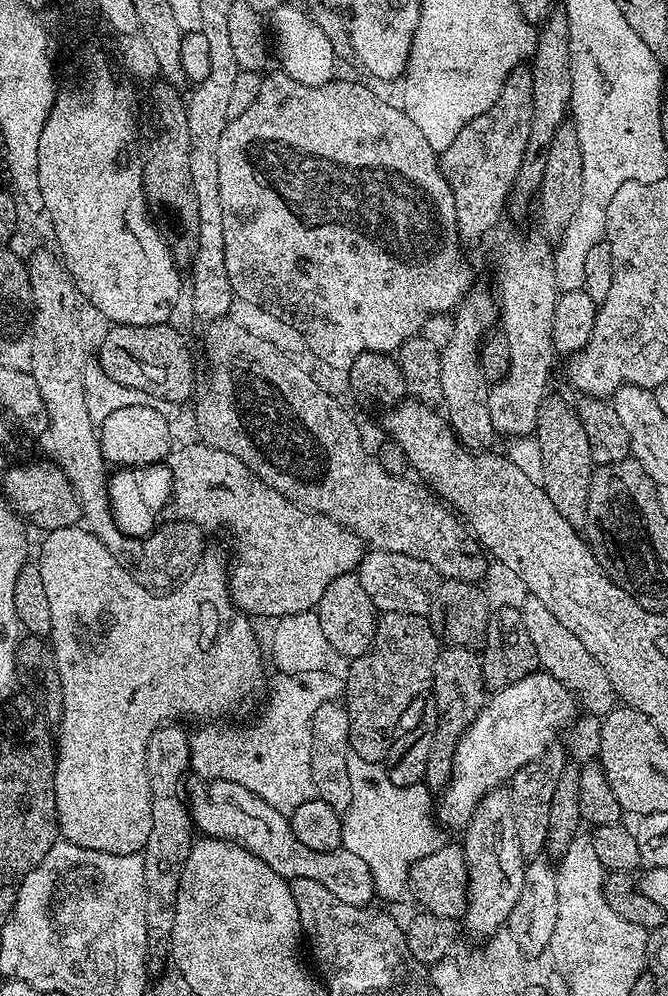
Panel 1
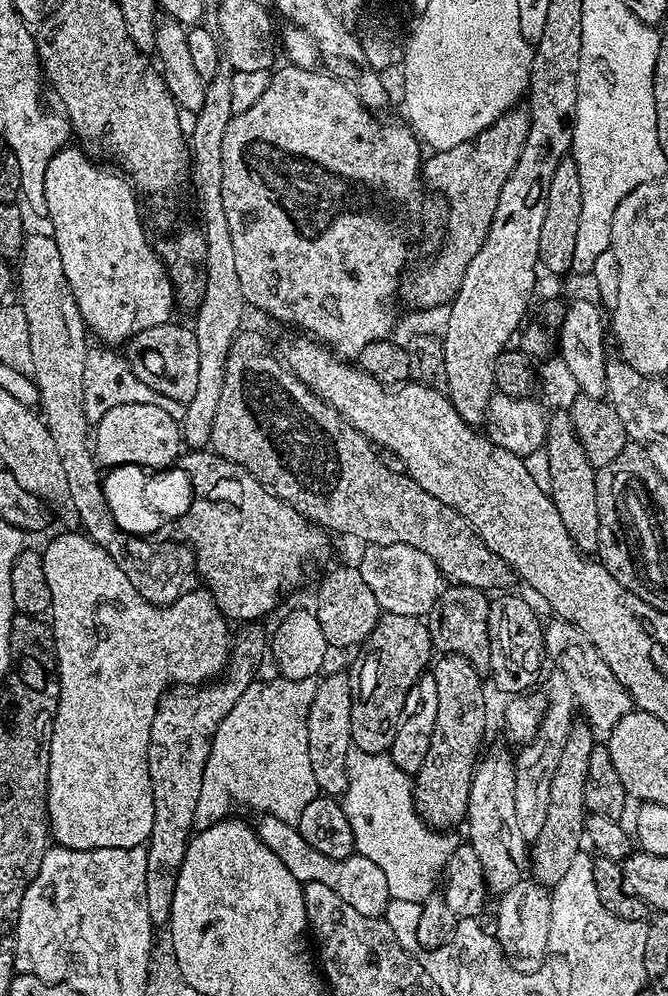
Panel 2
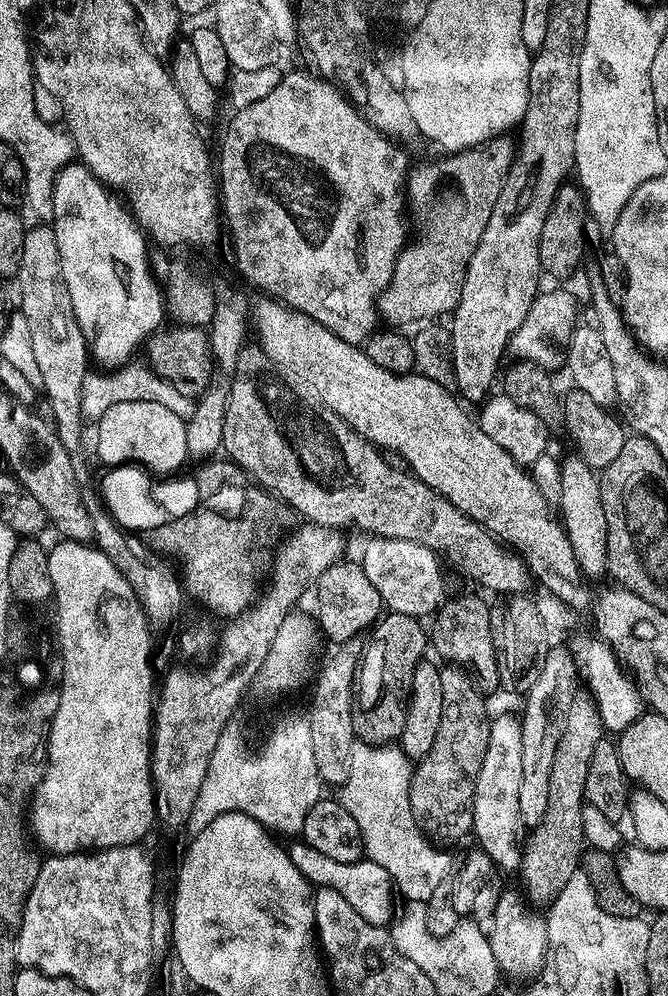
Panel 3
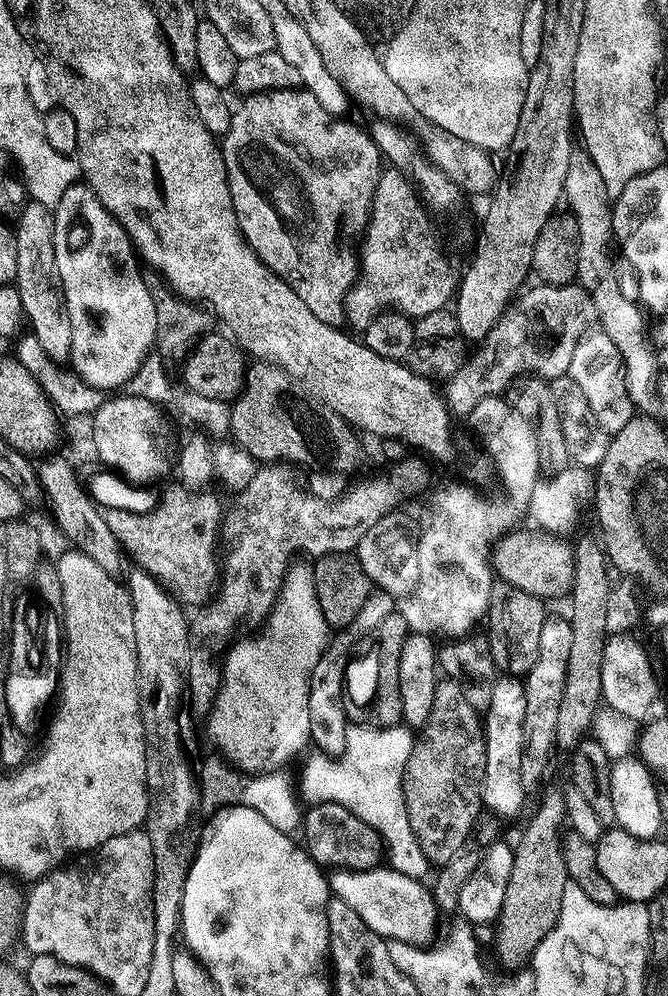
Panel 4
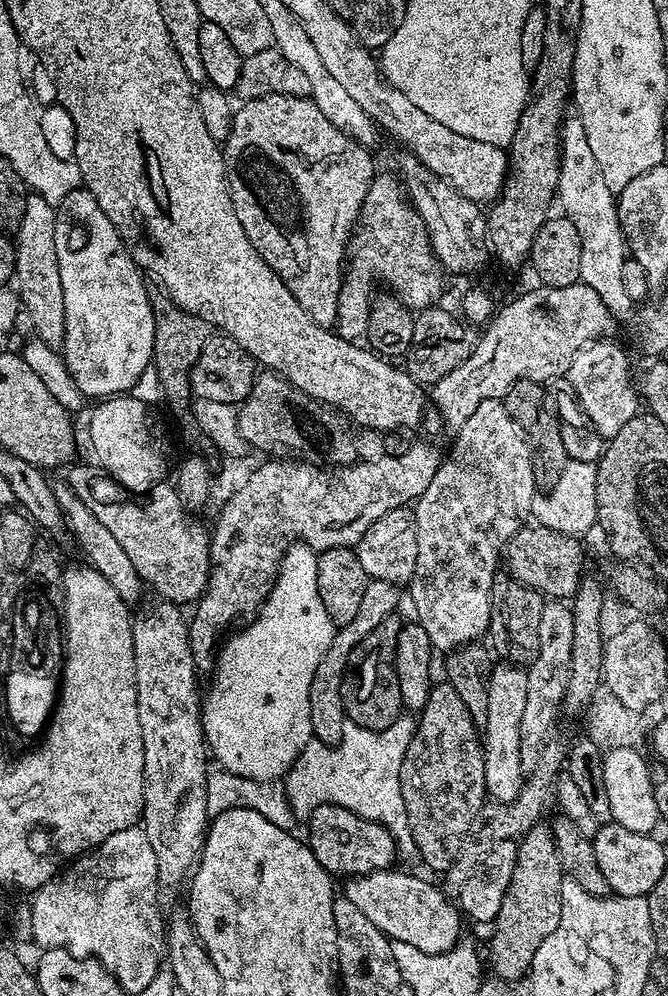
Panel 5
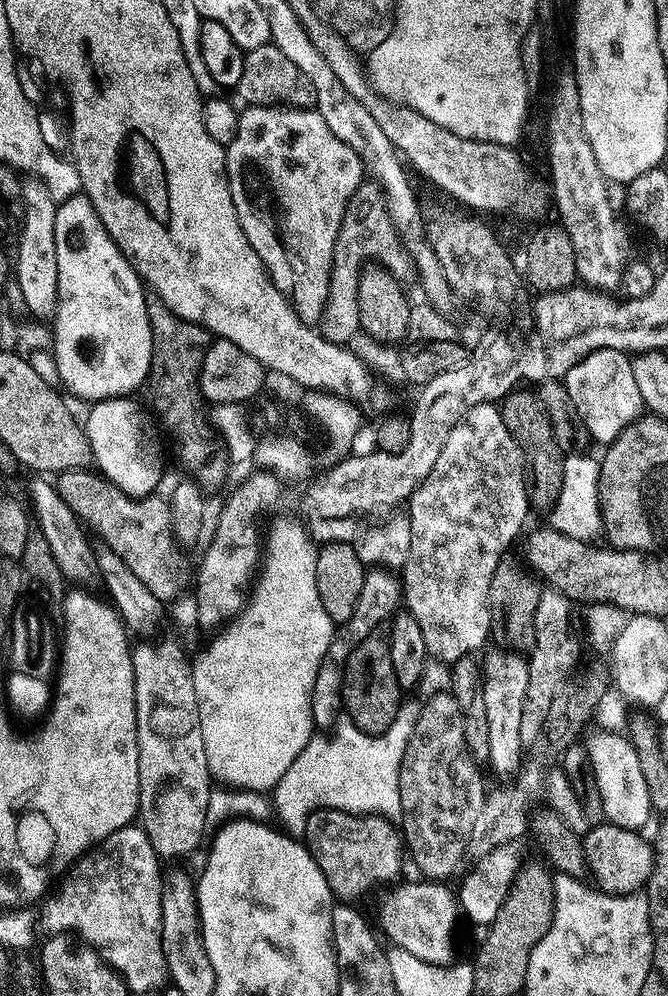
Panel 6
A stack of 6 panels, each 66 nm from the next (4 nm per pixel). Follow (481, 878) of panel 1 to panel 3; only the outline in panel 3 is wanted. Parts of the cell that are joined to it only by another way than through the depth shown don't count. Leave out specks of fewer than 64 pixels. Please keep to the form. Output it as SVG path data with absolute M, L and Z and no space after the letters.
M493 715L491 722L490 742L486 746L486 758L482 758L482 770L474 790L472 832L480 843L477 844L479 851L488 855L497 869L515 873L520 866L522 844L522 825L518 814L518 786L522 782L520 716Z

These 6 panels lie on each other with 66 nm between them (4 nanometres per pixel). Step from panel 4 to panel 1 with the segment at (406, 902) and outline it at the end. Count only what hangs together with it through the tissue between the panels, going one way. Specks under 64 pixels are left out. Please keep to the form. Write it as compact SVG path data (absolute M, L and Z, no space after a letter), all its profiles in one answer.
M225 780L196 784L188 792L189 812L195 829L201 835L209 839L234 841L262 858L280 877L291 881L307 878L318 882L342 902L366 906L373 901L373 878L368 866L357 854L343 848L316 851L303 845L295 837L291 819L244 786Z

